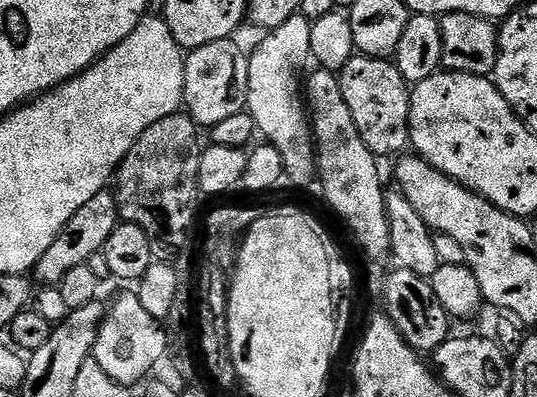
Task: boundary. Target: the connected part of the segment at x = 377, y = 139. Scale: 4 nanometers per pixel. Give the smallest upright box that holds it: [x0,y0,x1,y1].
[338,52,412,160]

